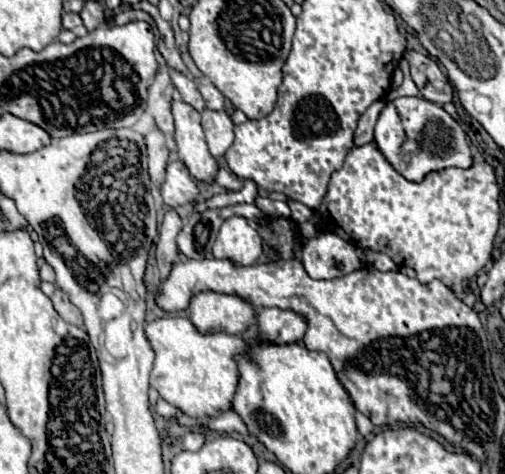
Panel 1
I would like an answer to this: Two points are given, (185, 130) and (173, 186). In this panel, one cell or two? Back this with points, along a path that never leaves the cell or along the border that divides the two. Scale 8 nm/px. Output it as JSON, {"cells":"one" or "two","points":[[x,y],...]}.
{"cells":"two","points":[[175,158],[182,161],[188,168],[190,175],[201,184]]}

